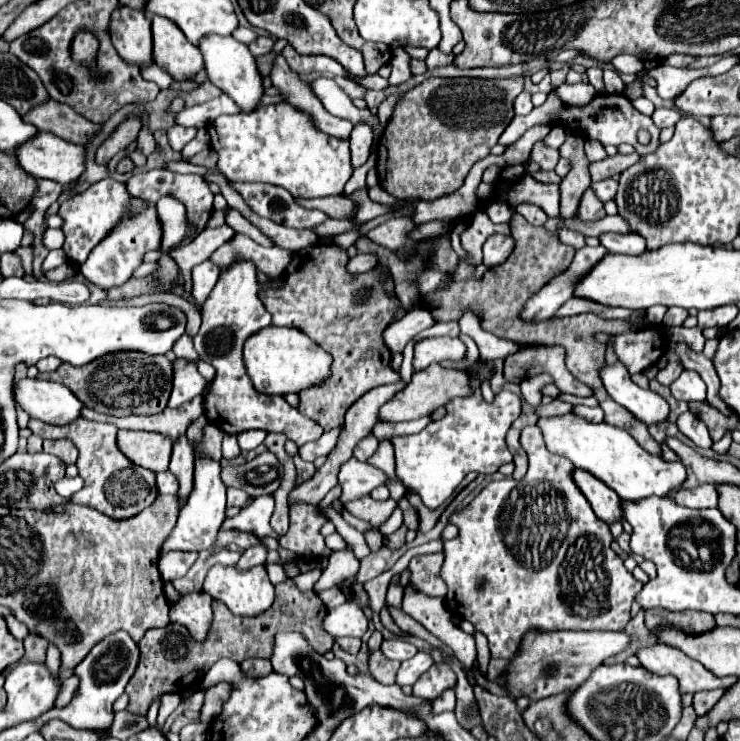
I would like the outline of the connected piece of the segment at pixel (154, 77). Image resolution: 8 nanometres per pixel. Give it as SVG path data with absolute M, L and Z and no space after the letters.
M155 63L151 66L141 68L141 76L143 76L145 80L155 82L159 88L169 88L169 86L174 82L173 78L167 72L159 68Z

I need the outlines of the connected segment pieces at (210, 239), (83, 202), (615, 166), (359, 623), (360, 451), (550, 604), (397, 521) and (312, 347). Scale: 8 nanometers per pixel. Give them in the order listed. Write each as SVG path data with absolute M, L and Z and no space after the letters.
M223 224L219 228L205 228L193 242L189 242L183 248L177 248L170 253L171 258L177 262L177 266L183 270L185 276L185 292L191 292L191 268L201 264L211 256L213 250L217 250L221 244L231 240L235 230L229 224Z
M111 178L99 180L99 182L91 184L85 192L67 198L59 206L59 214L65 220L63 248L67 252L67 258L75 264L83 264L87 260L87 254L99 244L99 240L103 240L103 236L109 234L109 228L113 228L113 224L117 224L117 220L121 220L121 212L125 212L125 208L129 208L129 206L133 206L133 212L141 212L141 208L145 208L145 204L141 200L129 200L129 196L125 196L125 186Z
M635 152L631 156L623 156L623 154L615 154L615 156L607 156L605 160L601 162L593 162L591 164L591 180L593 182L599 182L599 180L605 180L605 178L611 178L615 174L621 174L623 170L627 170L631 164L635 164L641 156Z
M345 602L343 606L337 606L327 612L327 616L323 618L323 630L335 638L341 636L361 638L367 630L367 618L357 604Z
M369 434L369 436L365 436L357 446L355 446L355 452L353 452L353 456L357 458L357 460L361 460L361 462L365 462L375 450L377 450L377 438L373 436L373 434Z
M527 426L521 432L521 446L529 456L525 478L487 484L465 510L451 516L451 524L459 528L459 536L445 542L445 562L441 568L441 578L449 590L445 596L449 612L469 620L487 636L491 658L505 660L517 656L523 634L529 630L623 630L631 620L631 604L643 588L611 550L613 536L609 534L609 526L593 516L589 502L573 484L569 476L573 464L547 450L537 426Z
M395 508L395 512L391 514L391 518L389 518L379 530L381 530L383 536L389 536L389 534L393 534L401 524L403 524L403 512L401 512L401 508Z
M267 326L247 338L243 348L243 360L247 376L253 382L253 388L263 394L289 394L309 388L309 384L323 384L329 376L331 356L313 342L305 332L293 326Z

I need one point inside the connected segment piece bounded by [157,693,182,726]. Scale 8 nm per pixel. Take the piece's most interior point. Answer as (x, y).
(170, 701)

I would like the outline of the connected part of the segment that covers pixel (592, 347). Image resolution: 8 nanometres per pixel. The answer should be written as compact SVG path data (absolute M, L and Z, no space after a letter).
M515 214L511 220L511 236L515 238L515 250L503 264L489 268L483 274L483 278L475 280L475 266L465 260L459 260L457 268L451 272L449 284L445 288L441 288L439 292L433 292L425 300L423 306L431 312L435 322L459 320L463 316L461 312L467 308L479 318L483 330L487 330L499 338L513 340L519 346L523 346L523 344L541 344L541 346L559 344L559 346L563 346L567 350L567 358L565 358L567 370L577 380L581 380L593 388L595 398L599 400L599 406L605 412L605 422L627 430L637 440L637 444L641 444L641 448L645 448L649 454L661 456L661 446L651 438L651 434L647 432L647 426L639 418L635 418L629 410L621 408L605 392L605 386L601 384L601 378L597 376L597 368L601 364L605 364L605 346L595 340L595 334L599 330L620 330L620 333L624 333L635 331L638 327L631 327L625 320L603 320L601 316L595 316L595 314L579 314L579 316L571 316L571 318L549 318L549 320L541 320L537 324L523 322L519 318L519 310L525 306L527 298L533 296L537 290L541 290L545 286L545 282L551 280L551 276L555 276L557 272L561 272L563 268L567 268L571 264L571 260L575 256L575 248L561 244L561 240L557 236L553 236L549 230L531 226L521 214Z

